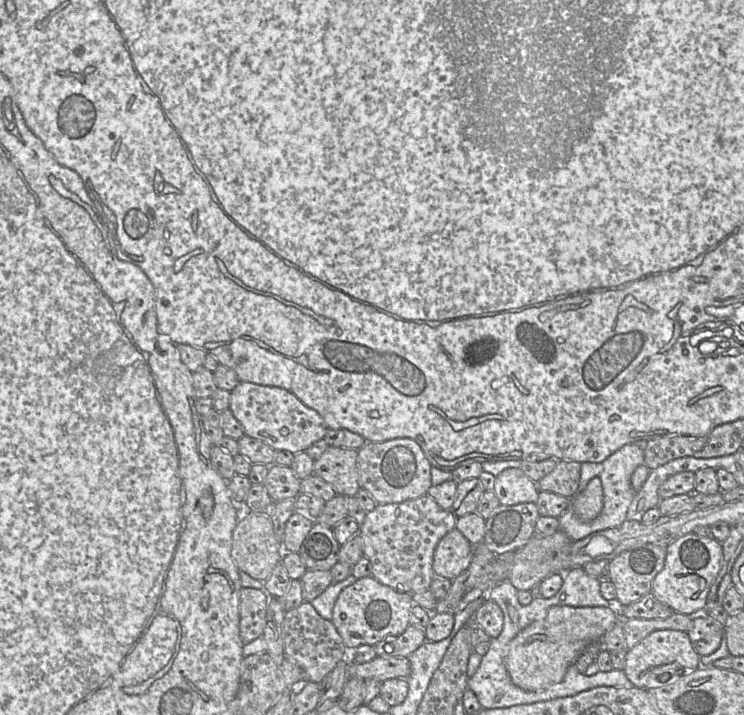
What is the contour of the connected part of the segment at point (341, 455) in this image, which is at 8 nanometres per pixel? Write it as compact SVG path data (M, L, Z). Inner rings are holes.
M329 446L314 461L313 474L329 483L337 495L353 497L359 491L358 449Z

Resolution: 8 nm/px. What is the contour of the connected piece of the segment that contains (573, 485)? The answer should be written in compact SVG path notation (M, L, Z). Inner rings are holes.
M558 461L552 472L538 483L540 491L553 492L568 499L576 495L580 482L581 463Z

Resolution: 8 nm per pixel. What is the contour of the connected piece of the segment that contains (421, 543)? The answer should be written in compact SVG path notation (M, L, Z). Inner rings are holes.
M428 494L423 495L416 499L407 500L402 503L389 503L389 504L377 504L377 506L372 510L366 513L365 519L360 525L358 535L361 537L363 542L363 554L366 556L372 564L372 576L376 578L382 584L391 587L392 589L398 592L405 592L410 595L413 595L417 592L423 592L429 590L430 584L435 577L433 572L432 564L434 551L436 549L439 541L451 530L456 528L457 518L451 510L445 510L441 508L437 502Z

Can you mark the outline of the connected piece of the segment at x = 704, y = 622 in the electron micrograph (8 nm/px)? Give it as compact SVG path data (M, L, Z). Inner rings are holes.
M697 614L692 617L692 627L687 634L697 654L708 656L720 646L723 625L705 614Z

